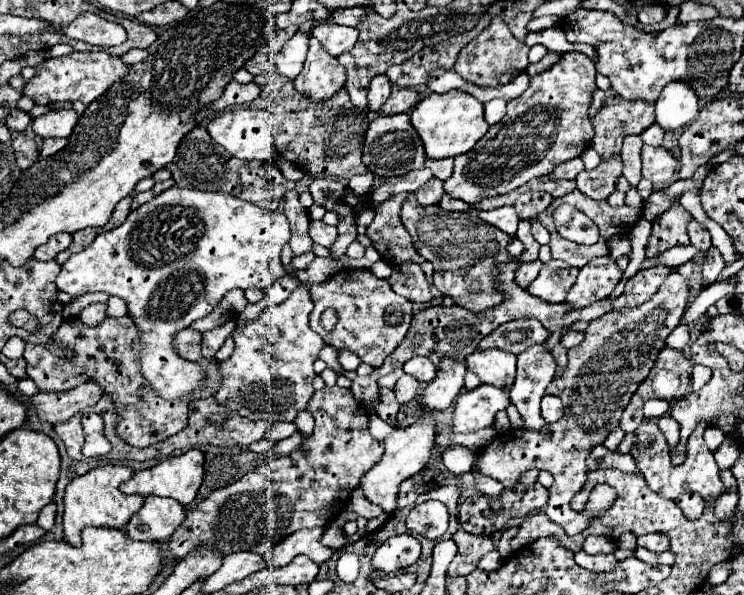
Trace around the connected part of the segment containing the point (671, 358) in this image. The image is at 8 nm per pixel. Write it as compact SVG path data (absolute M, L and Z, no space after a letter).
M663 348L659 352L659 358L655 362L655 370L671 370L671 372L677 372L683 382L681 386L689 386L687 384L687 376L689 376L689 370L691 370L691 364L689 364L689 358L679 352L679 350L673 350L673 348Z

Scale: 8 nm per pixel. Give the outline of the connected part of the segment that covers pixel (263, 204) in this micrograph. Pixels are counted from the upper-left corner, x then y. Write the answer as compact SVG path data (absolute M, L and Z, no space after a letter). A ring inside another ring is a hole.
M197 124L179 144L177 156L167 166L167 170L173 174L173 180L179 188L197 188L197 190L221 190L231 192L233 196L239 196L243 200L249 200L257 204L263 210L277 210L283 194L293 188L295 184L285 180L281 170L271 162L245 162L233 158L223 146L213 142L213 138L207 134L205 124Z

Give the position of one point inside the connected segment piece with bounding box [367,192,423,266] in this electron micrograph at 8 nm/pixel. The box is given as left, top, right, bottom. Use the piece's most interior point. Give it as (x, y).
(389, 237)

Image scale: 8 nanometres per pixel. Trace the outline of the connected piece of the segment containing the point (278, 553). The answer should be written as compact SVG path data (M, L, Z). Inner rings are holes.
M323 528L297 530L295 534L291 534L291 538L285 538L283 542L279 542L279 546L275 546L269 556L265 556L267 566L281 568L281 566L289 564L299 554L309 556L317 564L327 562L331 558L333 550L321 544L321 534L323 534Z

